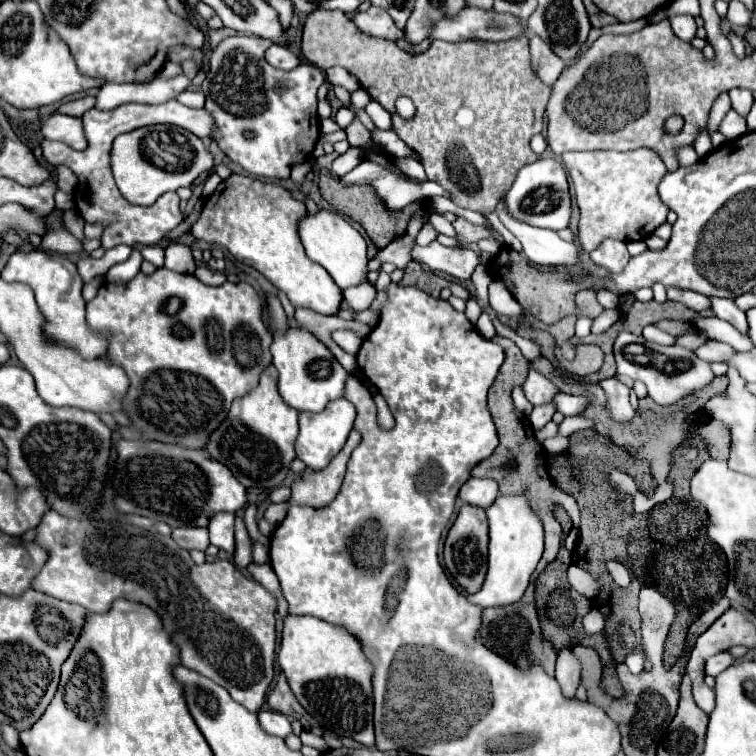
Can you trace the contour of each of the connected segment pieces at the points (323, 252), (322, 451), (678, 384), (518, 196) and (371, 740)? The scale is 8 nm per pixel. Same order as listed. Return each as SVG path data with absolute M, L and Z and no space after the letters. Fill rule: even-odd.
M319 208L317 214L307 214L305 218L299 220L297 232L299 232L299 238L301 238L309 258L313 262L321 264L331 274L335 284L341 286L341 290L365 280L367 260L369 260L367 244L365 244L363 236L341 214L331 212L327 208Z
M337 398L327 404L327 408L319 414L309 414L301 412L299 414L299 436L295 442L297 458L303 460L311 470L321 470L325 468L333 456L343 448L355 420L355 406L343 398Z
M621 332L615 340L615 346L613 346L613 352L615 352L615 362L617 362L617 374L621 376L627 376L631 380L641 380L645 386L647 386L647 394L649 398L653 398L657 404L661 406L671 406L671 404L677 404L679 400L687 398L687 396L693 396L695 392L699 392L701 388L705 388L713 378L713 370L711 370L711 364L705 362L705 360L699 360L695 356L695 352L687 350L687 348L681 348L681 346L659 346L659 344L649 344L649 342L643 342L645 350L647 352L657 352L657 354L665 354L669 358L669 364L673 366L671 370L659 370L655 366L645 366L645 364L637 364L637 362L629 362L625 358L625 348L631 346L631 344L637 344L637 336L631 334L631 332ZM679 362L689 362L689 368L687 370L679 370Z
M539 158L537 162L523 166L517 172L515 182L505 196L505 208L515 220L537 228L549 228L549 230L567 228L571 216L571 198L563 164L551 158Z
M287 614L283 618L277 662L299 704L325 730L353 738L365 746L375 744L371 664L363 656L361 644L349 632L343 632L343 628L331 626L315 616Z

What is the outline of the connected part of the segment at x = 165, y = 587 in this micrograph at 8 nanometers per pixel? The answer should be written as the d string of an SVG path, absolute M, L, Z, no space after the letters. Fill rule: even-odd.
M49 510L37 526L37 544L47 548L49 560L39 572L33 588L51 594L59 600L79 604L89 612L109 612L117 598L139 602L155 610L163 622L163 630L179 648L181 664L207 676L219 686L227 688L233 700L251 712L263 704L265 692L273 680L275 662L275 598L251 576L241 572L229 560L213 564L195 564L187 550L179 548L171 538L141 530L119 520L103 518L67 518L57 510Z

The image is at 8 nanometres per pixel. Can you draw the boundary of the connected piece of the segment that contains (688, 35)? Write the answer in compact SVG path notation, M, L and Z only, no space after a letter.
M679 14L679 16L673 16L669 22L671 22L671 28L673 28L673 32L675 32L675 36L677 36L677 38L681 38L681 40L689 42L689 40L695 36L697 26L695 26L693 16Z

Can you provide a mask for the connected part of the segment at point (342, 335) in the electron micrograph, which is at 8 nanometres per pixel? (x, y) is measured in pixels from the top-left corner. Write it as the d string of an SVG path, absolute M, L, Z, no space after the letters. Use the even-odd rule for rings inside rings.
M337 330L337 332L333 332L331 334L331 338L347 352L347 354L357 354L357 350L359 350L359 346L361 346L361 338L357 338L353 332L349 332L349 330Z

